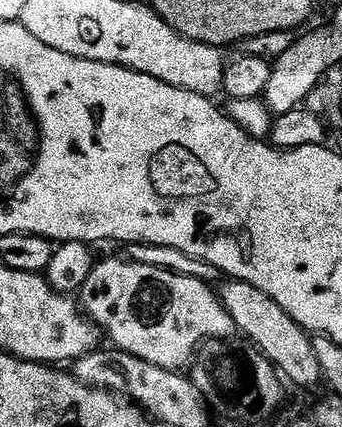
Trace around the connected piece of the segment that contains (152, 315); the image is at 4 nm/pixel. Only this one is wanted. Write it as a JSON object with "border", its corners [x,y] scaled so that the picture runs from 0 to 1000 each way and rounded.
{"border":[[[363,600],[354,602],[287,609],[266,644],[254,644],[254,663],[243,663],[231,689],[234,721],[295,773],[327,815],[354,817],[363,827],[395,831],[430,850],[453,850],[453,859],[541,869],[567,852],[570,829],[602,803],[684,787],[675,738],[664,738],[664,728],[646,717],[637,679],[614,660],[512,644],[500,635],[430,625],[418,616],[395,616]]]}

